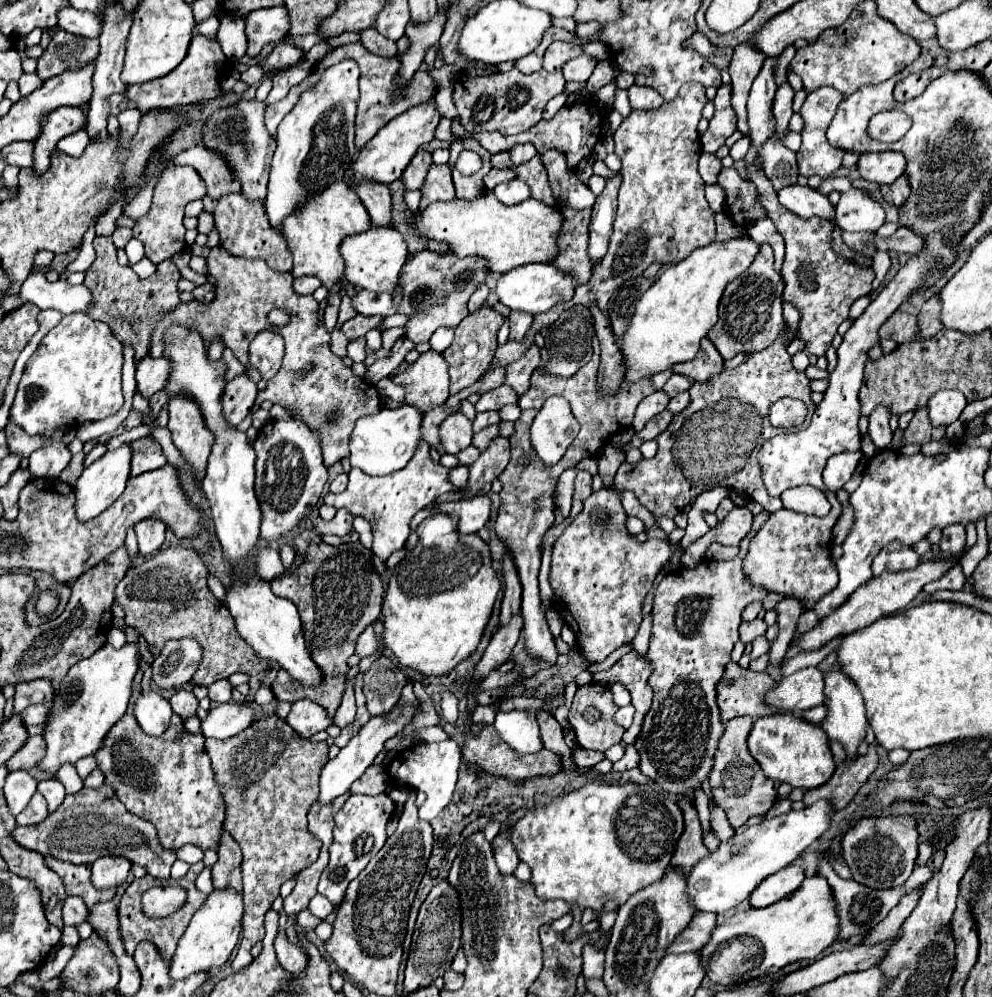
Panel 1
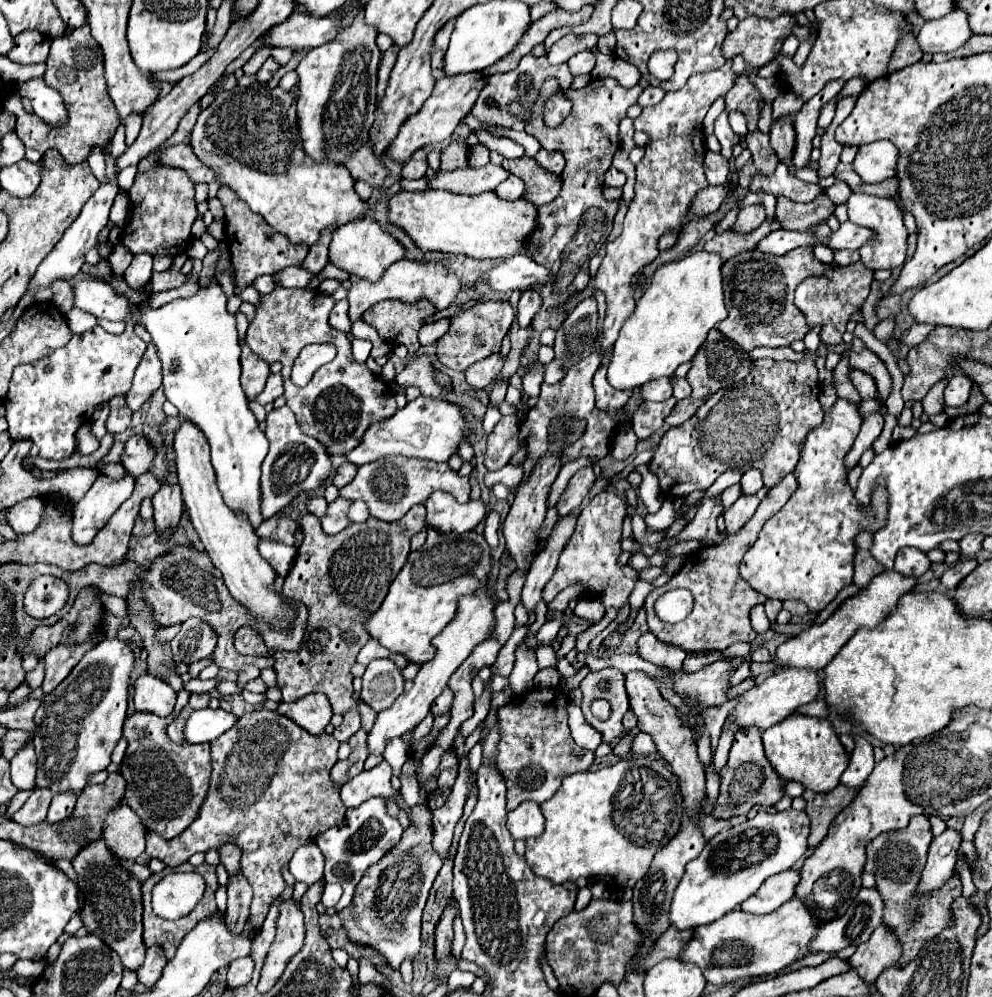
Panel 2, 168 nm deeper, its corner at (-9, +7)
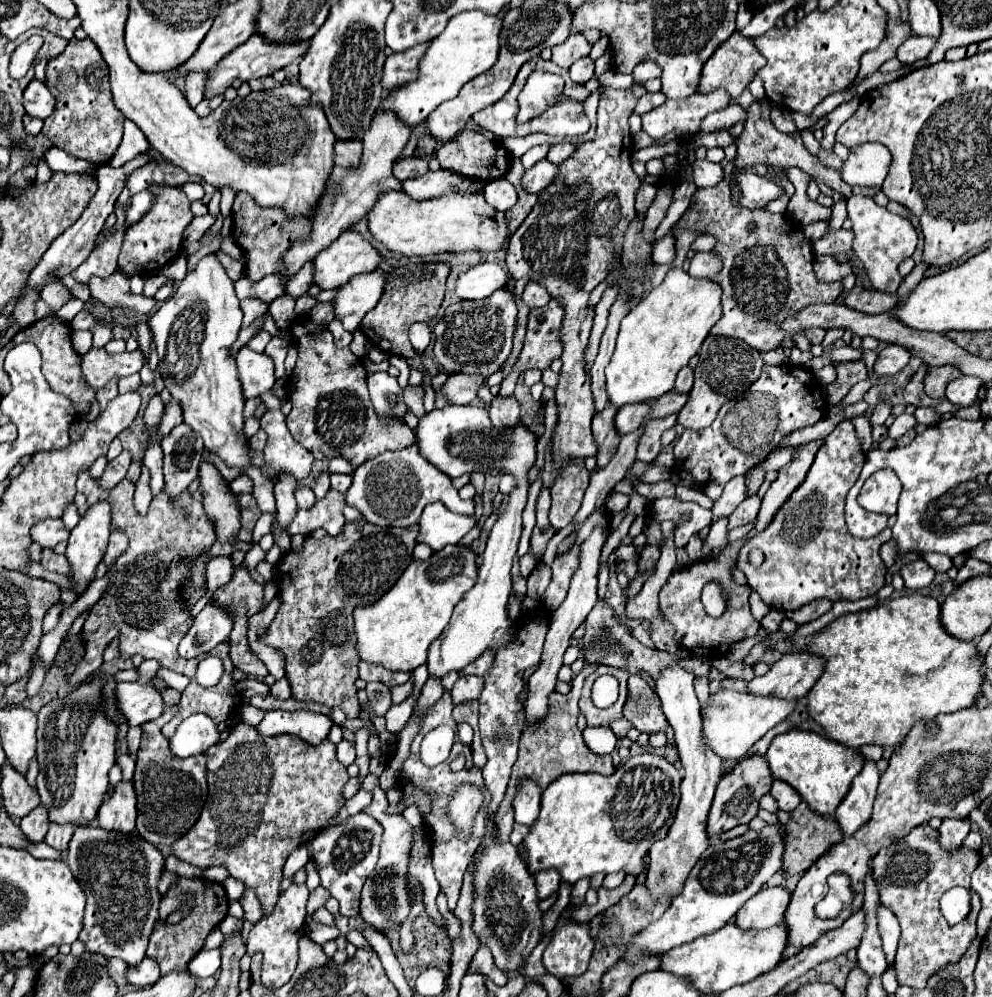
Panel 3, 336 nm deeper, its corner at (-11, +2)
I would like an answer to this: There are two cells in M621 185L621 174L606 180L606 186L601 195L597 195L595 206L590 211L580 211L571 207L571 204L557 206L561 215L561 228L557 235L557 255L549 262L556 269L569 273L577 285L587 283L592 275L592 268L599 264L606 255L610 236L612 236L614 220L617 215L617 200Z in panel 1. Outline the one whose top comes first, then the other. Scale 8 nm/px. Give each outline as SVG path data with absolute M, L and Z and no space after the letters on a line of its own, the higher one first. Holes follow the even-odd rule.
M621 174L606 180L606 186L601 195L597 195L595 206L591 209L590 224L588 224L588 256L592 264L599 264L606 255L610 236L612 236L614 220L617 215L617 200L621 185Z
M561 204L557 211L561 215L557 255L549 263L572 275L577 285L587 283L594 266L588 256L590 211L577 210L571 204Z

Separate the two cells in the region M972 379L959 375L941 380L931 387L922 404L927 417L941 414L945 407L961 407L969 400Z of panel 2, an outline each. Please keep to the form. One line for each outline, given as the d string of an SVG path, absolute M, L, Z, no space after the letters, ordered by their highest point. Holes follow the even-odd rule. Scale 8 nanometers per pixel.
M966 375L953 376L944 391L945 407L961 407L969 400L972 379Z
M949 378L937 382L931 387L931 390L926 394L927 396L923 398L922 404L927 417L941 414L944 411L944 391L947 383L949 383Z

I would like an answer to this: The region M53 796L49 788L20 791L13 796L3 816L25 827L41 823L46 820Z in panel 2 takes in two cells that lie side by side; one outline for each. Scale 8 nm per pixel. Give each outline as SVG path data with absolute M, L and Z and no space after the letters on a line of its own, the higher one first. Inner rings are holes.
M36 788L27 801L12 815L12 820L23 826L33 826L46 820L54 792L49 788Z
M23 790L18 792L15 796L13 796L14 798L12 798L11 802L9 802L6 813L3 816L5 818L12 819L12 815L21 808L31 794L33 794L33 790Z

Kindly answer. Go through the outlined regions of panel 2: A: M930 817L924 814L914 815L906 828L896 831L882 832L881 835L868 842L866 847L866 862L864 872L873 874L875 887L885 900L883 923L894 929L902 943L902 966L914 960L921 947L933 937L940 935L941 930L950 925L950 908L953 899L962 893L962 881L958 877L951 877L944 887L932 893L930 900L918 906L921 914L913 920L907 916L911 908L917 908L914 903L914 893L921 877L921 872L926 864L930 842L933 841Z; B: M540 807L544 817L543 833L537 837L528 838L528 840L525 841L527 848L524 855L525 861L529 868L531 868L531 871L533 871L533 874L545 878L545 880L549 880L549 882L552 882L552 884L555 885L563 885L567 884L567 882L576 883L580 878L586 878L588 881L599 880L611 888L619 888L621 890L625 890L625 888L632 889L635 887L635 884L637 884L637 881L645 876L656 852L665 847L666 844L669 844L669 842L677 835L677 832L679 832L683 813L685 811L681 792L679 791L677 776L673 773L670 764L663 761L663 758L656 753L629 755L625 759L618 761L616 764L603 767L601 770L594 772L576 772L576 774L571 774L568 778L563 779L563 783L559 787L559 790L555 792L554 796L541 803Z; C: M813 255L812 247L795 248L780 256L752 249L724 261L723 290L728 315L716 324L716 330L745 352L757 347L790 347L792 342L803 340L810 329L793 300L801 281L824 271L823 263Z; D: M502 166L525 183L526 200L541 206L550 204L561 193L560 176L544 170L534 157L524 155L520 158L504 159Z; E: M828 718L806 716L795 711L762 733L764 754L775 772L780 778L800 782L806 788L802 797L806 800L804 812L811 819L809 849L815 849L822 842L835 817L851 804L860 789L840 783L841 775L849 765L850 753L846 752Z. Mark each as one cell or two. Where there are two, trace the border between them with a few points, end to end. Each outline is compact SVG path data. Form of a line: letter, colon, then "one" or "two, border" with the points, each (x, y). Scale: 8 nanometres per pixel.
A: one
B: one
C: one
D: one
E: two, border (840, 783), (824, 792), (806, 789)

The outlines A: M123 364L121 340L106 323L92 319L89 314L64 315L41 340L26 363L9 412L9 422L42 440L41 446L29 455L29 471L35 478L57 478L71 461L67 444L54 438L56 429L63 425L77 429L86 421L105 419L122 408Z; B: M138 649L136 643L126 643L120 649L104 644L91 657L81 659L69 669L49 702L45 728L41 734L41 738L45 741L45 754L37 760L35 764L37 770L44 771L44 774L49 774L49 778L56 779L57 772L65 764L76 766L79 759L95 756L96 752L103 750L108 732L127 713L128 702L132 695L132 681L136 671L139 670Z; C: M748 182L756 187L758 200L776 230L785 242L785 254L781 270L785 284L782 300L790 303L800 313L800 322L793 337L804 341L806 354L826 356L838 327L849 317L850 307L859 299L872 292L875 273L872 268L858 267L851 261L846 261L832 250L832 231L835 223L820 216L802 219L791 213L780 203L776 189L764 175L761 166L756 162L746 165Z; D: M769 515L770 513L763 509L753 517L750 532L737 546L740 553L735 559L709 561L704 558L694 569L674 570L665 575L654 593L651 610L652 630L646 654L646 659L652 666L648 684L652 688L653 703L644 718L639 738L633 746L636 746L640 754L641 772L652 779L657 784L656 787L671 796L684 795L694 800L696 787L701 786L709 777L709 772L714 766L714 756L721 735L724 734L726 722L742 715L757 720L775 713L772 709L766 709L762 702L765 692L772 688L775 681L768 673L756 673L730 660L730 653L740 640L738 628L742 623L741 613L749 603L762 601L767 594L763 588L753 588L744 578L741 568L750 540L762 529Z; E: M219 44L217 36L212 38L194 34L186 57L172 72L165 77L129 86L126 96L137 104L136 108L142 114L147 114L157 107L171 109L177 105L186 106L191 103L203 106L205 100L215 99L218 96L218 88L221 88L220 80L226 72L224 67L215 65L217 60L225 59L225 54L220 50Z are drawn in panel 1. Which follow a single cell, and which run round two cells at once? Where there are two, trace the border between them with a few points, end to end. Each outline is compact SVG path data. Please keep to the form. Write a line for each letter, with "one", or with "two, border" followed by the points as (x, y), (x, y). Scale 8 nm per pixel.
A: one
B: one
C: one
D: two, border (730, 660), (723, 667), (723, 674), (715, 685), (715, 703), (720, 719), (724, 724)
E: one

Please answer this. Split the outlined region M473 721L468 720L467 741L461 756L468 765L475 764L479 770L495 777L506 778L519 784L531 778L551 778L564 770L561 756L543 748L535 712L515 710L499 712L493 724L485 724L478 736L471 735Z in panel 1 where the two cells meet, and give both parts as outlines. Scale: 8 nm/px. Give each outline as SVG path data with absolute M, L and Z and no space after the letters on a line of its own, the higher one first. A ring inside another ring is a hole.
M523 710L499 712L493 725L499 737L518 753L536 753L543 749L535 712Z
M469 719L468 729L466 729L468 739L464 749L461 750L461 756L468 762L468 765L475 764L479 766L479 770L482 772L495 777L506 778L514 782L514 784L523 783L535 777L551 778L564 770L561 756L556 752L543 748L536 753L518 753L499 737L498 731L496 731L493 724L485 724L484 729L476 737L471 735L472 724L473 721Z

